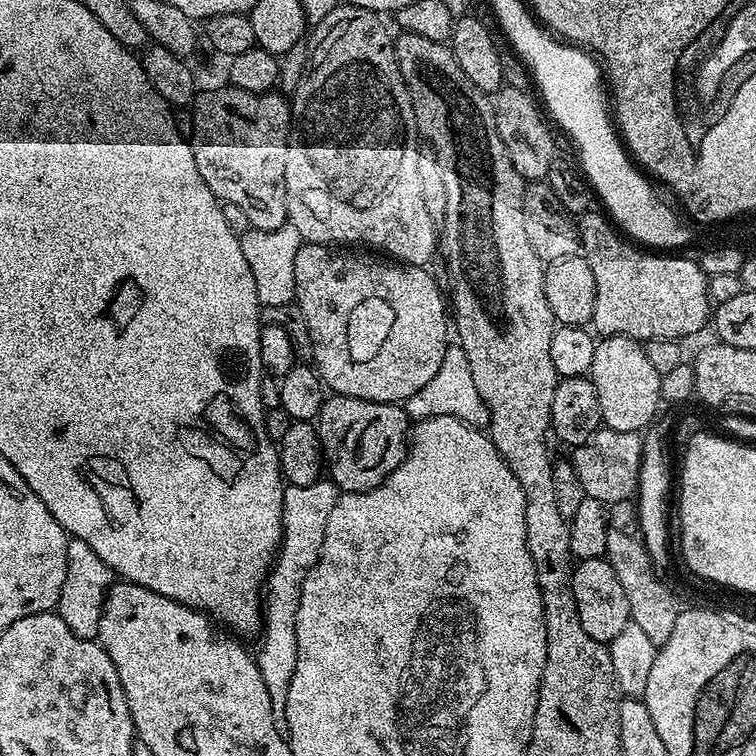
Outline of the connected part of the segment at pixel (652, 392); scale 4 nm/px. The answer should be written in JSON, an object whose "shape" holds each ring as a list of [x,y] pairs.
{"shape":[[[606,336],[597,343],[594,350],[594,362],[590,378],[594,382],[594,390],[598,390],[598,406],[600,418],[605,428],[643,433],[657,419],[656,411],[662,407],[660,399],[660,375],[654,370],[650,358],[646,358],[644,344],[639,340],[631,340],[629,336]]]}

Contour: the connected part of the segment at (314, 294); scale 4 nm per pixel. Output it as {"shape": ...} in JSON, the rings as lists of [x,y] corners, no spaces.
{"shape":[[[304,242],[294,259],[294,282],[296,283],[295,306],[300,307],[300,312],[304,315],[304,324],[308,327],[308,340],[312,343],[312,360],[321,381],[337,396],[353,396],[363,400],[373,400],[383,404],[400,404],[407,402],[434,374],[438,374],[438,366],[442,366],[444,351],[448,349],[450,343],[450,316],[446,311],[446,298],[440,294],[440,288],[436,285],[436,280],[424,266],[415,264],[405,264],[403,262],[393,262],[388,258],[375,260],[372,256],[359,256],[356,250],[337,250],[335,247],[326,244],[309,244]]]}

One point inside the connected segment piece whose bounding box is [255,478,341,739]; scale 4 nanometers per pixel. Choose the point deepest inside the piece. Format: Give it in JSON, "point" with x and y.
{"point":[304,508]}

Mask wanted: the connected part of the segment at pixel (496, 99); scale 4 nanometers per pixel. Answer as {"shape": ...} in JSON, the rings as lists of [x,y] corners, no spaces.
{"shape":[[[501,87],[500,91],[491,97],[492,113],[498,138],[502,138],[502,146],[506,146],[506,154],[514,170],[518,170],[518,174],[523,176],[525,181],[540,182],[547,177],[550,162],[556,159],[558,149],[556,149],[556,140],[552,137],[553,129],[541,105],[537,101],[537,105],[532,101],[531,94],[532,92],[528,90]]]}

